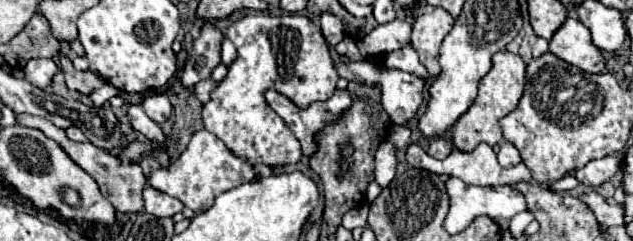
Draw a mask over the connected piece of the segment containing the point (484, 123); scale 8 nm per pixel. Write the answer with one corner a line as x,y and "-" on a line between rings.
497,52
493,56
491,72
483,78
483,84
479,86
479,96
475,98
471,108
453,124
451,130
453,146
461,152
471,152
481,142
487,142
489,146
499,144
503,138
499,120
517,108
523,94
523,86
525,86
525,62
521,60
521,56
511,52

